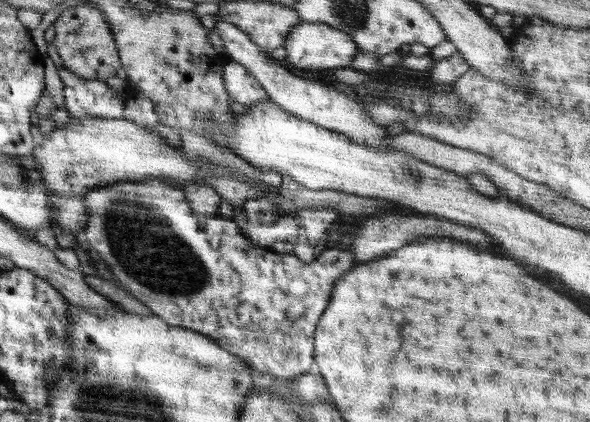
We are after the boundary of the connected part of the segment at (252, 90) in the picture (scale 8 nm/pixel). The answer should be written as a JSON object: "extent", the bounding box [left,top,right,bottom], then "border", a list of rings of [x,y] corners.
{"extent":[223,57,268,106],"border":[[[223,57],[223,80],[233,101],[247,106],[268,99],[257,79],[241,64]]]}

